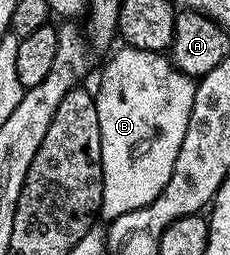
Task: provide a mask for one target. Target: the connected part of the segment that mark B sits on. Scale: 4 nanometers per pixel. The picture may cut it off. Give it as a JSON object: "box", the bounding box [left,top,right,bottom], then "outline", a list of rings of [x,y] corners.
{"box":[95,45,196,220],"outline":[[[125,45],[104,66],[100,74],[100,91],[95,91],[96,107],[98,108],[98,128],[102,136],[102,168],[104,169],[104,195],[100,205],[99,217],[111,220],[122,216],[126,212],[134,212],[146,204],[150,204],[166,188],[170,176],[174,172],[174,160],[178,160],[178,148],[182,148],[182,140],[186,136],[186,124],[190,120],[190,108],[194,104],[196,95],[196,82],[187,78],[163,53],[154,50],[139,50],[130,45]]]}

